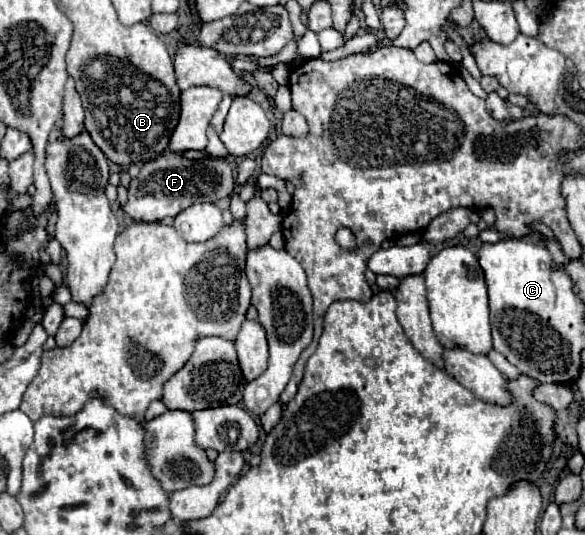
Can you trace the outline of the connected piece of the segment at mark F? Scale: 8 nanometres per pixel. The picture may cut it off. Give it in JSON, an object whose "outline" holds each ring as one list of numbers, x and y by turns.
{"outline":[[162,154,142,166,140,176,130,182,128,202,124,212,134,220,156,222,166,216,176,216,194,202,218,202,234,192,232,168,224,158,206,158,202,162,190,162,180,154]]}

